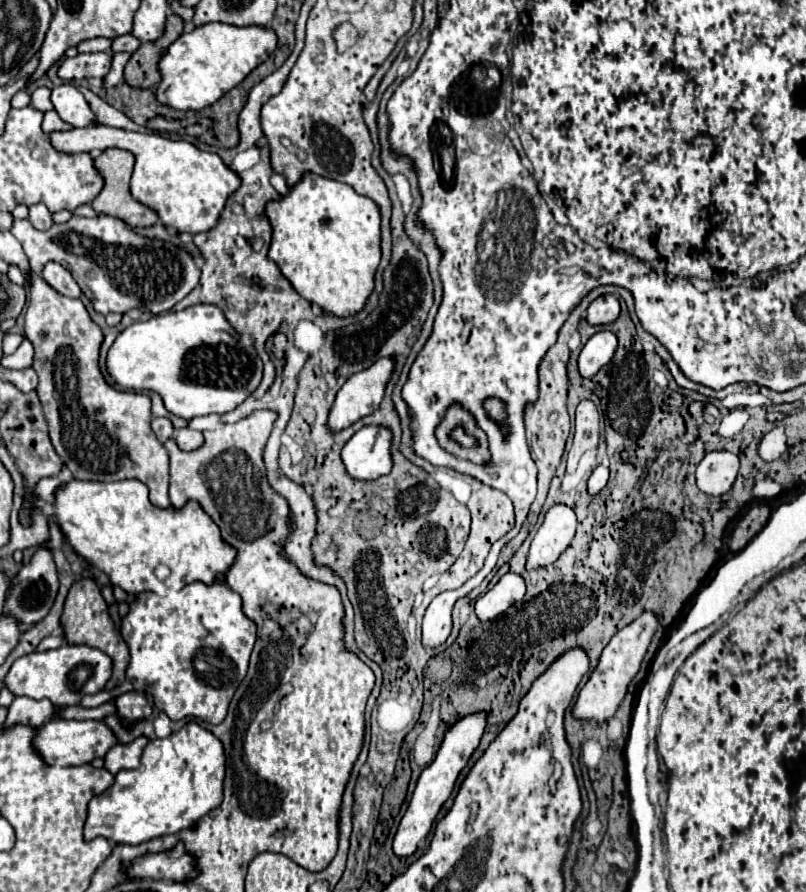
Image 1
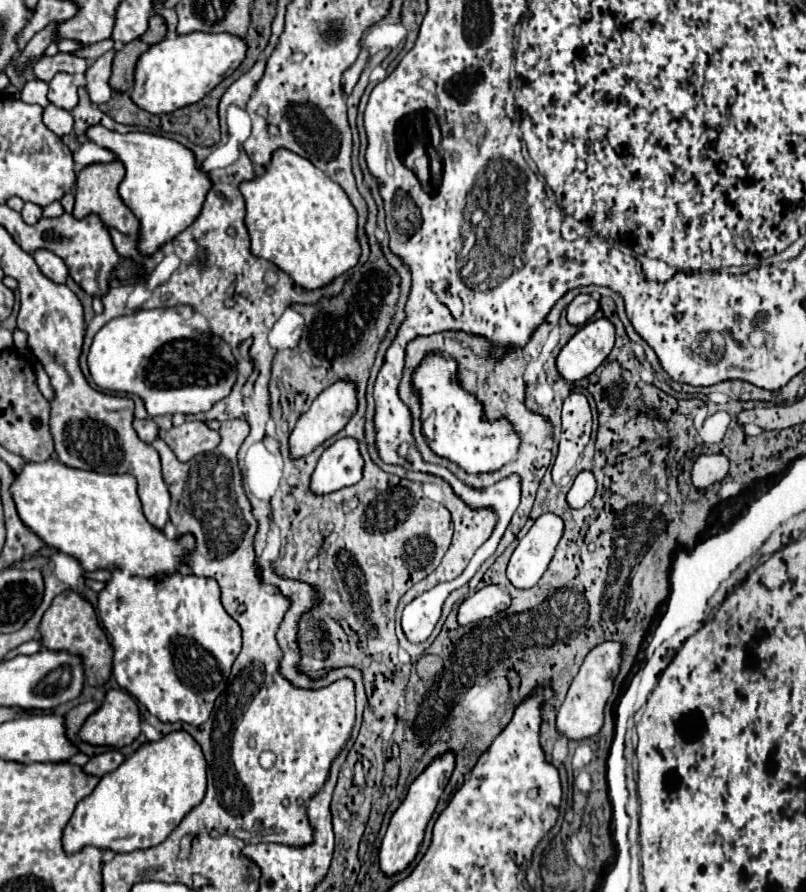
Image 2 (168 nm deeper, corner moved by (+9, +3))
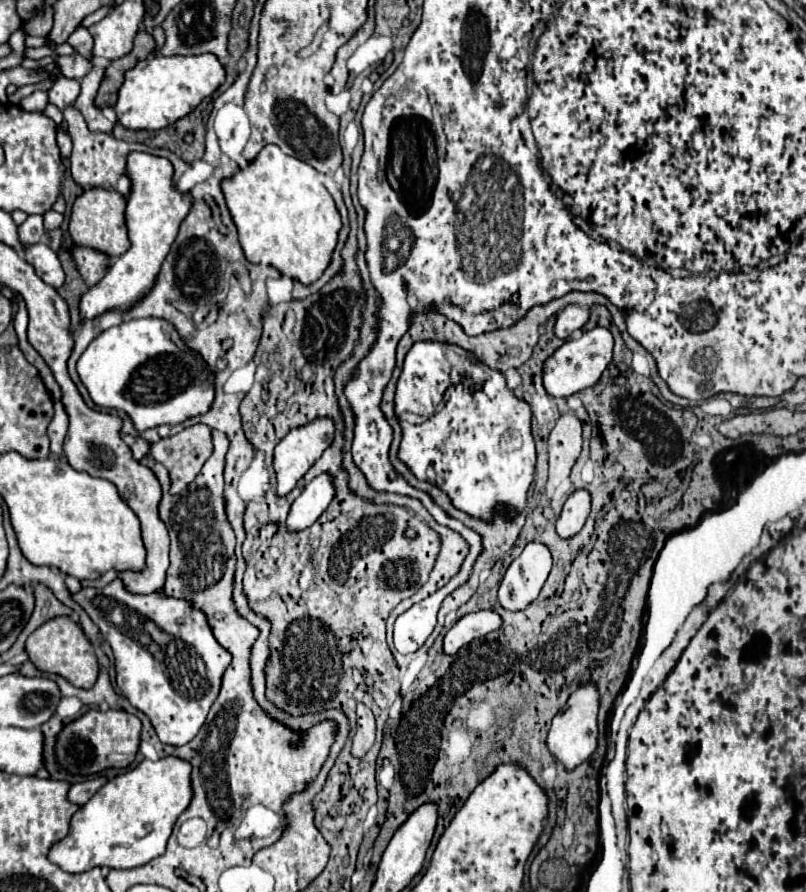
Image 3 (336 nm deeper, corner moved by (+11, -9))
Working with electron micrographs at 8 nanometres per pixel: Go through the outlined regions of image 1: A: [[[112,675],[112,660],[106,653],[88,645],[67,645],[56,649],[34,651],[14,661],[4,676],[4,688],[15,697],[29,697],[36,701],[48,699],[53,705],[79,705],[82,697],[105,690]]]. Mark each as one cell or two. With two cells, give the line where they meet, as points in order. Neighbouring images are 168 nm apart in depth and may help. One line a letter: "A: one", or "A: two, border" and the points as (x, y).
A: one

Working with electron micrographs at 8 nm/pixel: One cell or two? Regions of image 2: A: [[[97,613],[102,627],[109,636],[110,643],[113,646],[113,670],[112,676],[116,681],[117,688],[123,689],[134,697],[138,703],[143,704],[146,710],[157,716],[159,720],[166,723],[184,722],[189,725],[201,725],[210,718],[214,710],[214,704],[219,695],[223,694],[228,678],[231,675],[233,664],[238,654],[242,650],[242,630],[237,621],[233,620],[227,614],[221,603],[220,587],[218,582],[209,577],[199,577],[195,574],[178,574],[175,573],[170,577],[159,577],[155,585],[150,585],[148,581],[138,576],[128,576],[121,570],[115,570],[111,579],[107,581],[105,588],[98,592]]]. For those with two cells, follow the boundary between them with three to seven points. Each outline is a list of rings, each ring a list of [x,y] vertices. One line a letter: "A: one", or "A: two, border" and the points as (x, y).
A: one

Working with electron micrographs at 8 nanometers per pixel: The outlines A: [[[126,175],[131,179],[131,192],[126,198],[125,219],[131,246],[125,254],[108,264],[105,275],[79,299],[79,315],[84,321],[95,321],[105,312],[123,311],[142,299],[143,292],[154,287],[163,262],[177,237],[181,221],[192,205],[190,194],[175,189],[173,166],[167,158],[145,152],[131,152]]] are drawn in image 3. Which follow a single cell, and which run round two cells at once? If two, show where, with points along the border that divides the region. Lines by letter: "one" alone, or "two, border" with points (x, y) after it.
A: one

